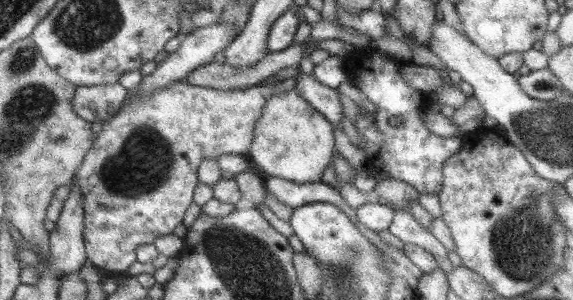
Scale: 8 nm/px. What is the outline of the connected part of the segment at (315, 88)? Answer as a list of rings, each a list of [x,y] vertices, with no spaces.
[[[301,70],[295,75],[296,82],[293,89],[297,91],[297,95],[305,99],[317,112],[320,112],[321,116],[333,124],[333,128],[339,128],[342,112],[339,101],[341,94],[337,92],[337,89],[318,83],[313,76],[307,76]]]

